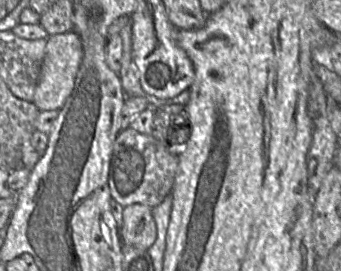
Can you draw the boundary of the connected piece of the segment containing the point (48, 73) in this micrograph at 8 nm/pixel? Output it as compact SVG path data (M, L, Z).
M74 31L48 36L46 41L45 56L33 100L40 111L59 110L63 107L74 88L75 77L83 58L82 41Z

